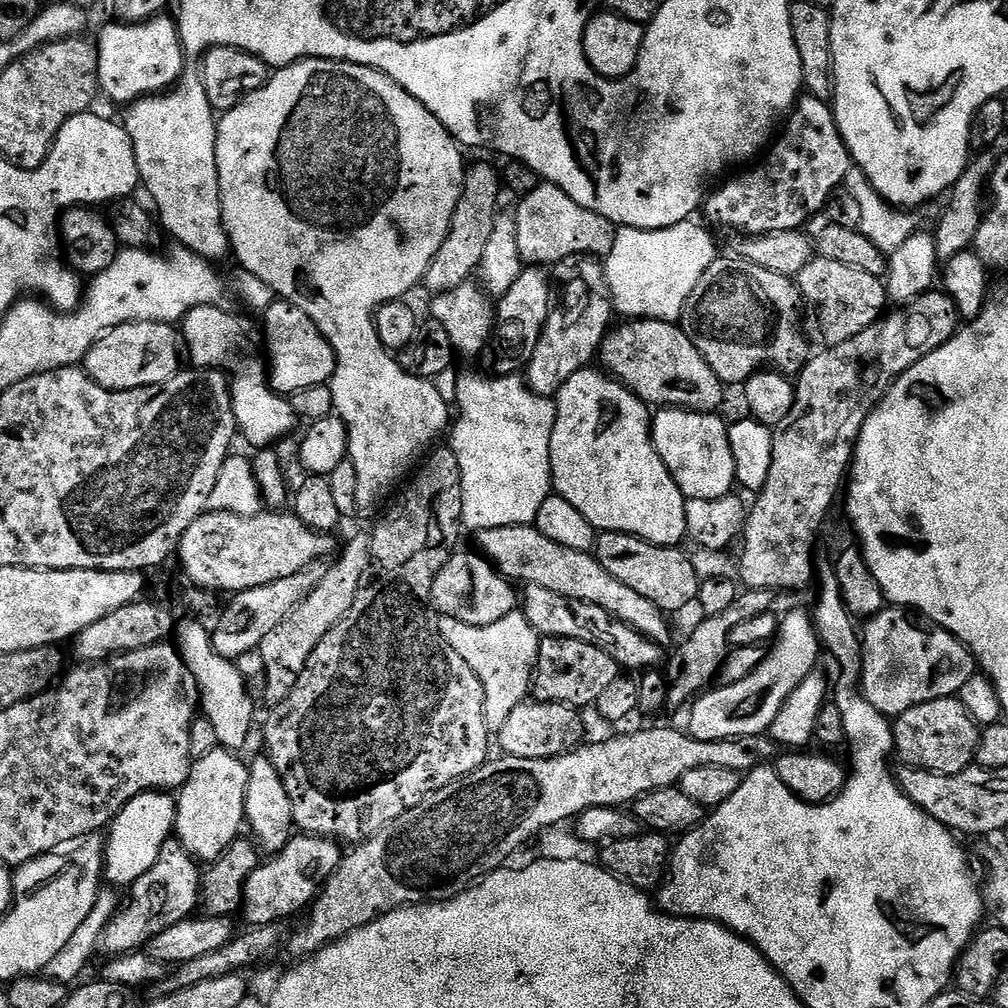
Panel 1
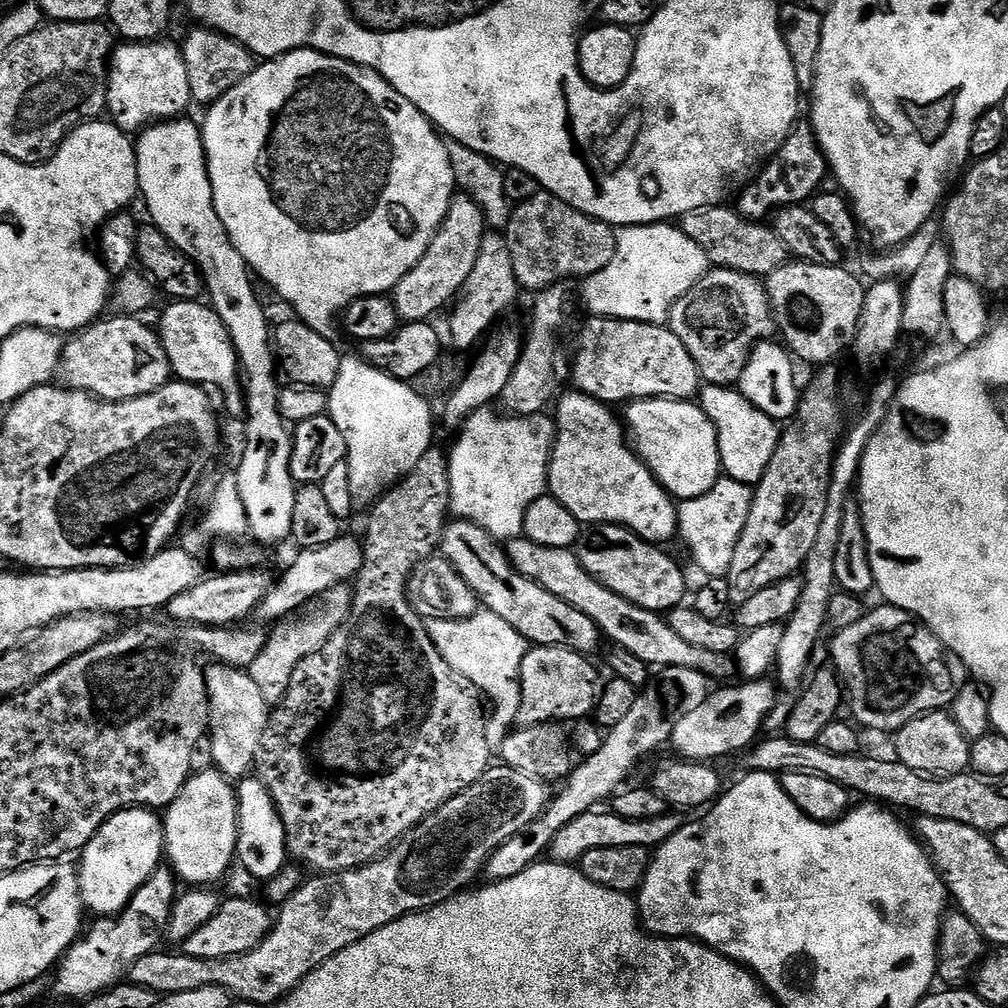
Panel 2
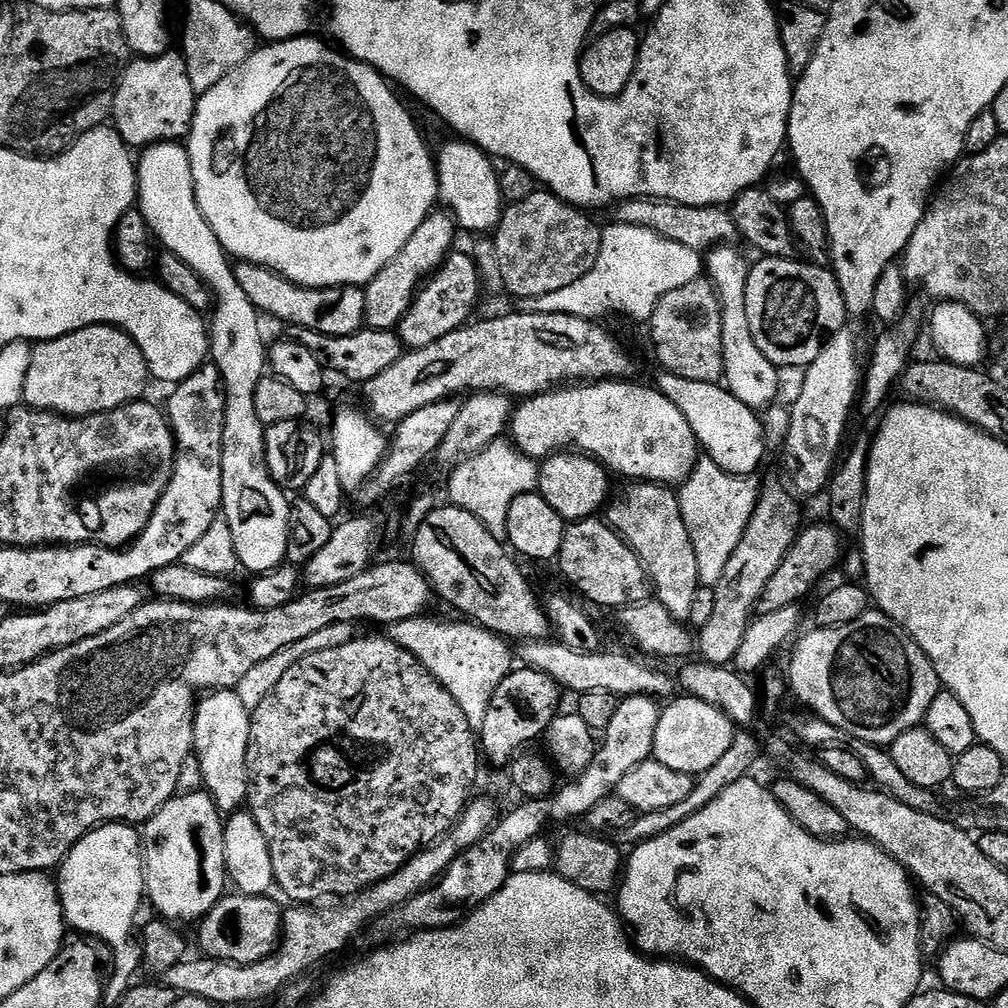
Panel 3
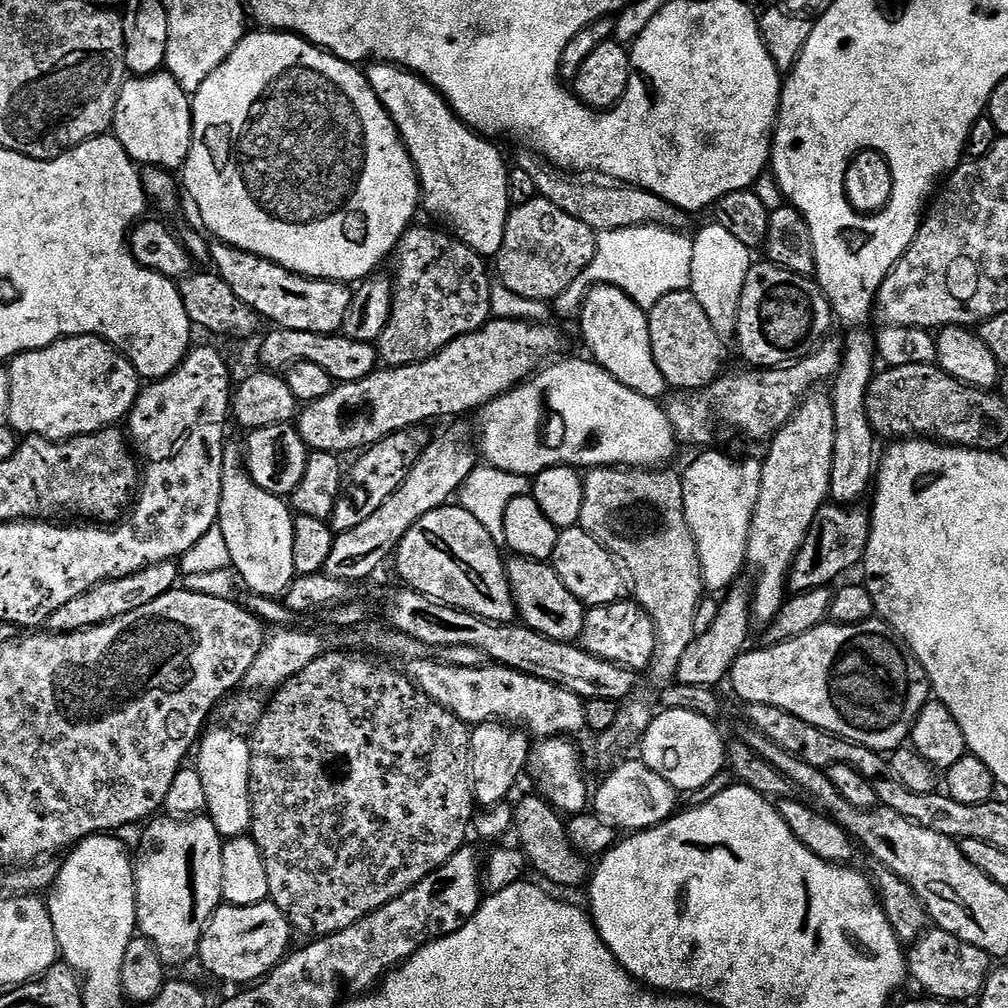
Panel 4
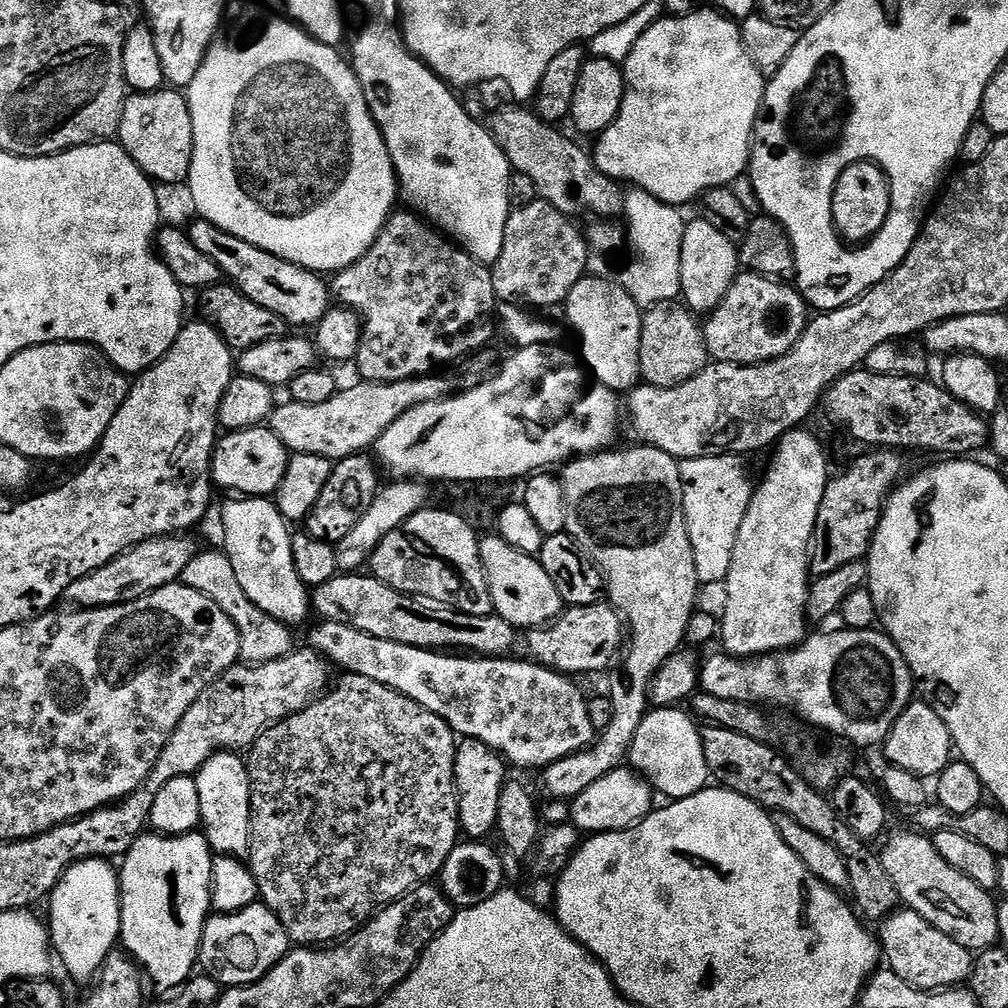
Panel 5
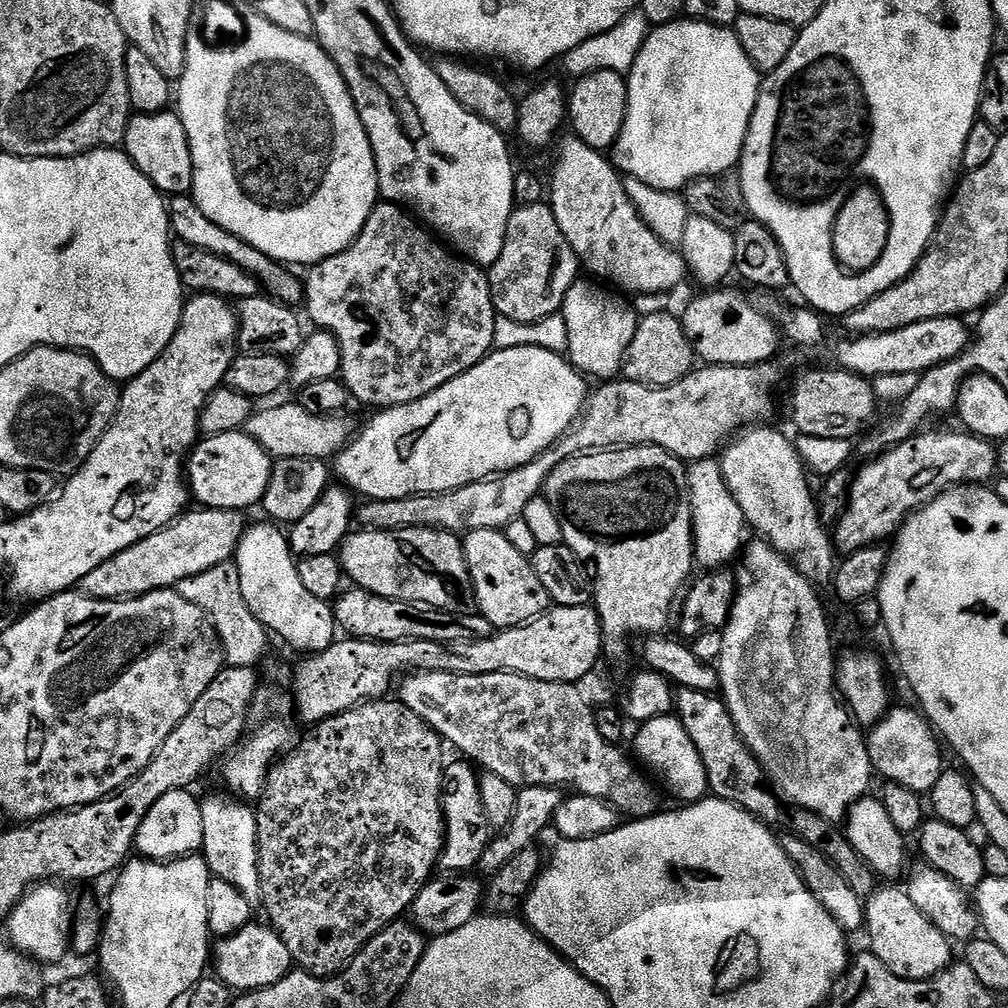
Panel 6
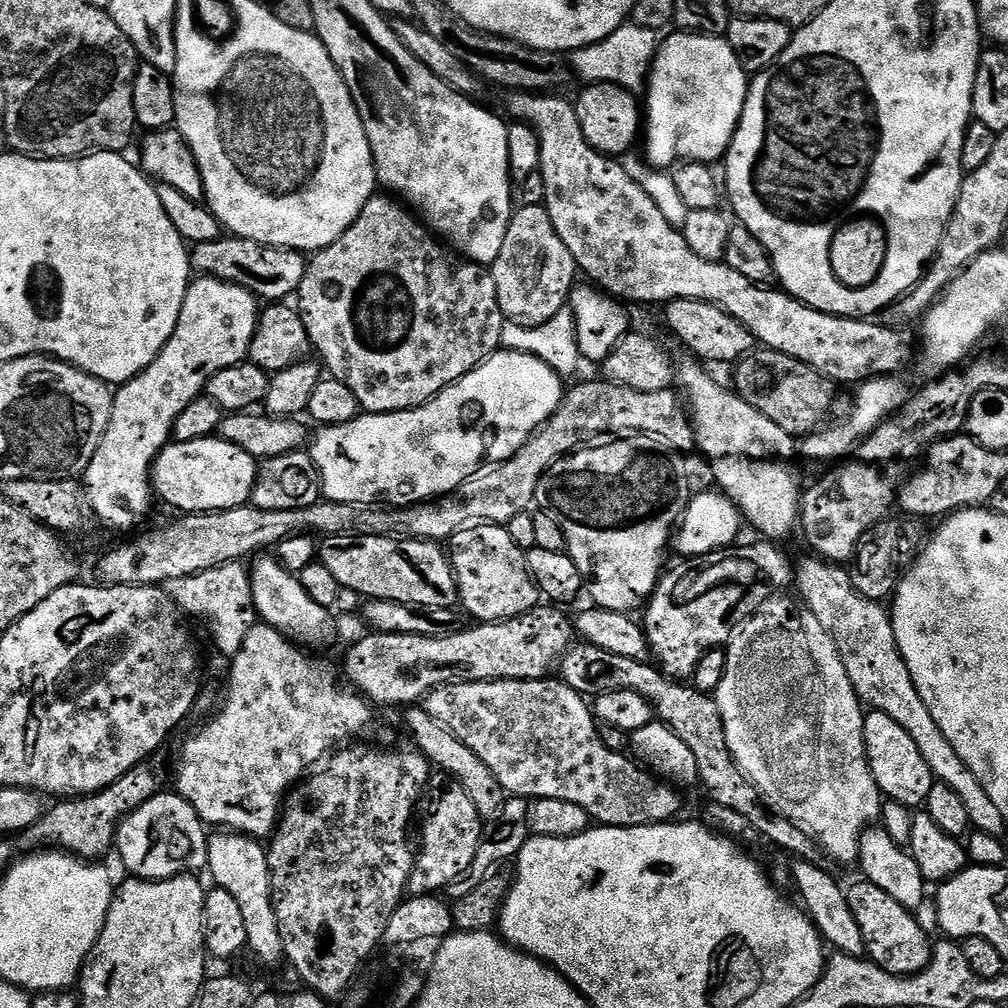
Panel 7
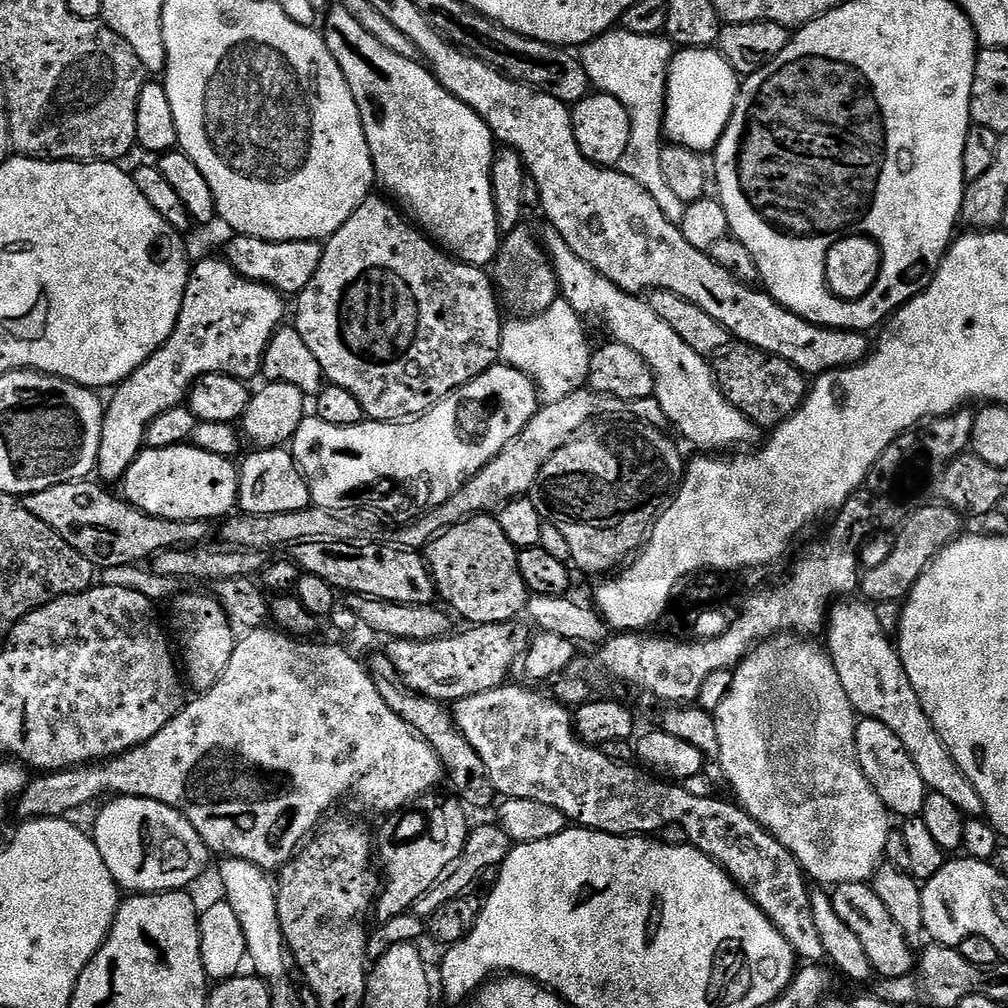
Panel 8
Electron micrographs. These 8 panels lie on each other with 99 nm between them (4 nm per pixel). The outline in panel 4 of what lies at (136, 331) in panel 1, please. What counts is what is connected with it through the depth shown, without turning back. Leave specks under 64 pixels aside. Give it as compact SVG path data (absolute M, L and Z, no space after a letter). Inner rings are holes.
M66 336L45 348L22 352L7 365L6 371L10 390L6 423L24 438L41 436L51 441L69 440L119 425L132 411L142 387L142 378L134 365L99 336Z

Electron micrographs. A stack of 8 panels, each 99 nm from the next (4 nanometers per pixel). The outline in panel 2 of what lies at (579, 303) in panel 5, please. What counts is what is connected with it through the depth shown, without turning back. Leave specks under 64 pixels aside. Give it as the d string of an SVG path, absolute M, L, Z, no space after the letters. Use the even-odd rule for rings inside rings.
M708 384L701 387L698 403L716 427L723 475L749 486L757 484L762 474L766 474L770 458L774 458L774 450L780 441L781 425L762 414L762 410L758 410L732 386Z

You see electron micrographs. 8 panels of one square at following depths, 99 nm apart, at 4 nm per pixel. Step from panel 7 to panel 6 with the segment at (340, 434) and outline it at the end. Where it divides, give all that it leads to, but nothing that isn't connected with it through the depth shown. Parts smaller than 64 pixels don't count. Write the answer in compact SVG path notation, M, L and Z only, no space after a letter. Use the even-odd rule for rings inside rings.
M538 346L493 350L481 364L426 394L426 398L377 411L364 433L349 440L335 457L335 475L340 475L343 487L361 492L368 500L401 500L424 492L449 492L520 468L538 458L579 420L590 395L584 383L585 377L559 352Z

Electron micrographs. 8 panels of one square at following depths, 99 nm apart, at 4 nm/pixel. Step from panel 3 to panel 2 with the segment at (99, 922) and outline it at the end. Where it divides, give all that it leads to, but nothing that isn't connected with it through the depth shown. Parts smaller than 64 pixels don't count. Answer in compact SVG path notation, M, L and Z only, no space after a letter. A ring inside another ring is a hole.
M127 808L124 812L116 812L112 817L107 820L100 827L95 834L92 835L91 840L88 841L87 846L82 849L79 853L78 859L80 859L80 864L78 863L78 879L80 882L80 900L84 903L85 909L89 913L95 914L100 918L112 918L115 917L120 911L125 908L130 902L130 898L134 898L134 894L142 885L146 882L146 878L150 878L150 874L155 870L155 868L161 867L162 857L165 855L164 850L164 826L161 820L161 817L157 815L153 809L150 808Z

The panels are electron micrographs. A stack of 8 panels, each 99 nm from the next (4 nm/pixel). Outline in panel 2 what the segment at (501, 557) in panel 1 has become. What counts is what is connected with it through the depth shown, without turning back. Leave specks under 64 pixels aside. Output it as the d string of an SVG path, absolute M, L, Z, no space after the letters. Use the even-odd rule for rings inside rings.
M527 538L519 540L507 541L506 551L508 560L512 564L512 569L518 574L522 574L527 580L532 580L538 586L542 586L546 590L550 590L550 594L554 594L558 598L562 598L566 602L570 602L578 610L582 610L582 614L586 614L586 618L590 618L601 630L605 637L608 636L613 645L624 648L630 654L637 655L642 662L649 666L655 666L657 669L669 668L670 666L682 666L690 670L696 670L708 677L709 681L724 680L720 682L728 682L731 676L737 675L735 659L729 654L718 654L710 650L702 650L698 646L690 646L690 642L678 638L678 634L668 625L667 619L661 613L651 612L642 606L638 606L634 602L630 602L626 598L622 598L618 594L614 594L614 590L610 590L606 586L602 586L602 582L598 582L589 572L582 567L580 559L576 556L572 548L547 548L546 546L538 546L538 542Z

